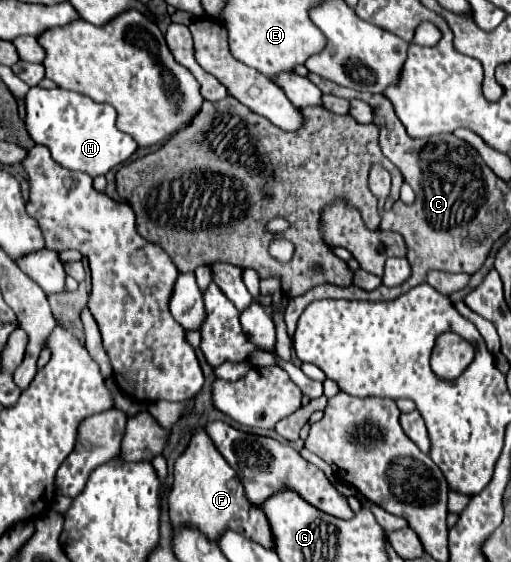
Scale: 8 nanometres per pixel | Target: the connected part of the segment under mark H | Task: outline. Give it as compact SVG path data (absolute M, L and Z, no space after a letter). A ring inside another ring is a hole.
M30 87L26 93L26 129L30 137L46 145L52 157L74 171L84 171L92 177L106 175L118 163L124 163L134 151L136 143L130 135L116 129L116 111L110 105L94 103L90 97L66 89Z

